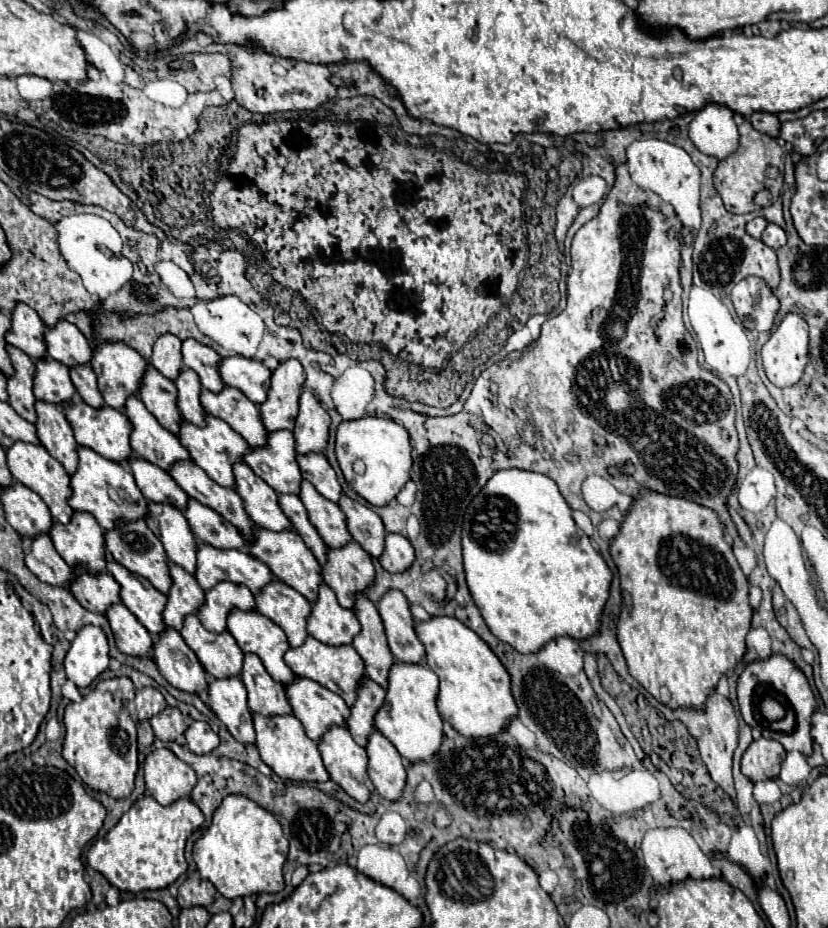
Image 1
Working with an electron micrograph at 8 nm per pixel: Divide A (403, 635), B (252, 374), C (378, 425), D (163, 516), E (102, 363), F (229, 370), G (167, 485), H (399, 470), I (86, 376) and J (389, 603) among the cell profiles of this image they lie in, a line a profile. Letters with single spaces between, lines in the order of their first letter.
A J
B F
C H
D
E
G
I

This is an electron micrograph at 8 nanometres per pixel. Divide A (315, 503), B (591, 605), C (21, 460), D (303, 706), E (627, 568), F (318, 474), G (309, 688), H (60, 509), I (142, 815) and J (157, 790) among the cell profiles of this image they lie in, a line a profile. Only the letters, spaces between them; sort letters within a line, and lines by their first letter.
A
B
C H
D G
E
F
I
J

